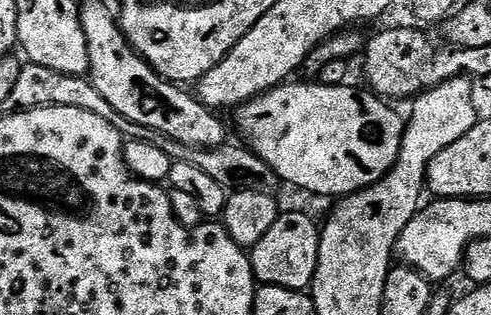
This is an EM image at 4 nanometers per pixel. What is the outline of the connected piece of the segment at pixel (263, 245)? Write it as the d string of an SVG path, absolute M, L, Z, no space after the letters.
M282 211L273 228L269 228L269 232L265 232L265 236L261 236L261 240L250 247L251 270L256 283L287 287L290 290L308 289L320 255L320 233L318 223L315 224L305 213Z

